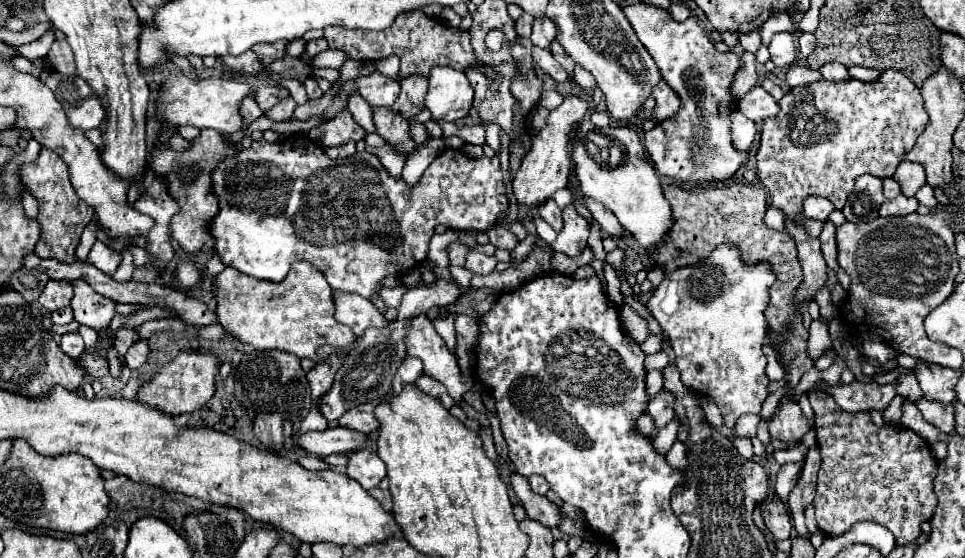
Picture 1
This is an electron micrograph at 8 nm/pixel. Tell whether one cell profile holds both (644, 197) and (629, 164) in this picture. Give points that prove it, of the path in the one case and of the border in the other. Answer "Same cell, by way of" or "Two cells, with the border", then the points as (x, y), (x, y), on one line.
Same cell, by way of (635, 181)

